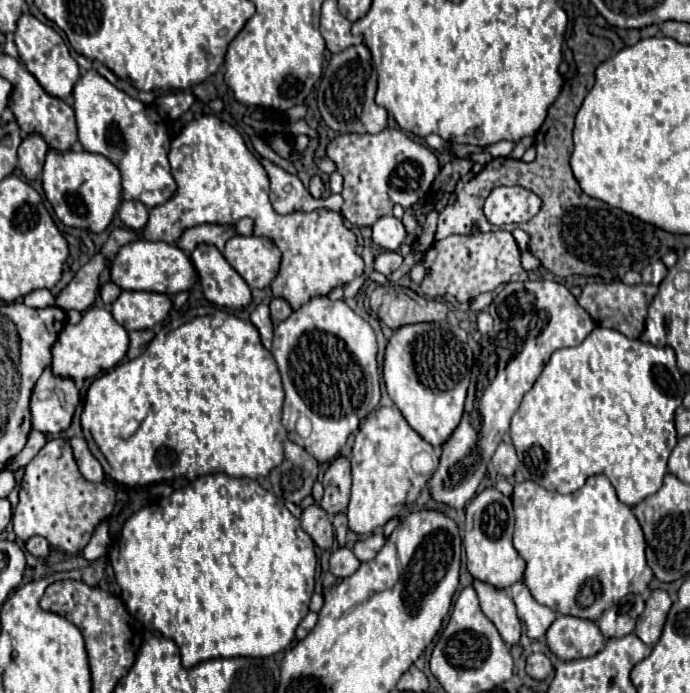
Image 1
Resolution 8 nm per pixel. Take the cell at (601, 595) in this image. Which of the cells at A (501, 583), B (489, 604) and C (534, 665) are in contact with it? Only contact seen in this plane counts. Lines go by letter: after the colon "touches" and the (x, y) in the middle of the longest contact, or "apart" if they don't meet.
A: touches (513, 541)
B: apart
C: apart

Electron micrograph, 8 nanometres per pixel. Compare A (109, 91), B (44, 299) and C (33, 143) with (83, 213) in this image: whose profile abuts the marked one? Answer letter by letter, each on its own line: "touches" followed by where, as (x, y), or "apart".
A: touches (113, 164)
B: apart
C: touches (44, 162)

